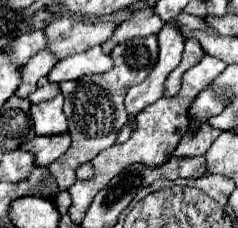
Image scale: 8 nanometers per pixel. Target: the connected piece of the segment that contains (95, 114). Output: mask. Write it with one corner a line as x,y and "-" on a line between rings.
156,36
126,40
112,50
112,60
114,60
114,68
104,74
92,74
80,80
68,80
60,84
60,90
66,98
64,114
68,118
68,134
72,136
70,150
66,150
56,162
48,166
60,190
68,190
72,182
76,182
76,168
80,164
90,162
102,150
110,148
116,142
118,132
128,122
128,114
124,110
124,96
130,86
142,82
148,76
148,68
152,72
152,68
156,66
158,40

